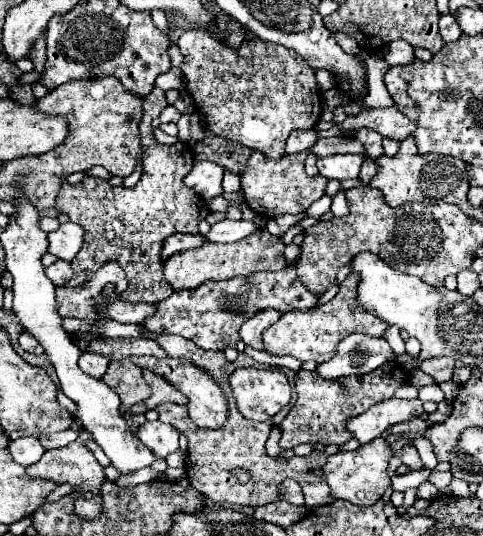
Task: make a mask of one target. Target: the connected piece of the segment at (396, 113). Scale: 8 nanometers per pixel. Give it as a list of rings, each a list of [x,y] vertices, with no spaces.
[[[396,104],[388,108],[362,108],[356,116],[346,118],[338,124],[342,135],[352,134],[362,126],[370,126],[372,130],[378,130],[386,138],[404,140],[418,128],[414,120],[410,120]]]

